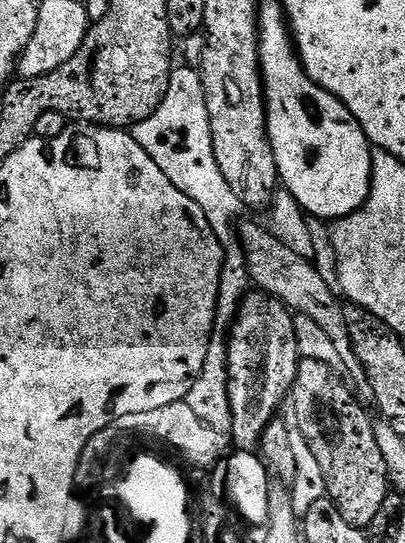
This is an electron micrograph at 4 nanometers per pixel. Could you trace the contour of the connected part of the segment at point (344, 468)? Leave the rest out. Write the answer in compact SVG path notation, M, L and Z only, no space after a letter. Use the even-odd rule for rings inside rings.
M300 358L297 377L291 386L289 407L295 410L296 430L299 429L312 457L315 458L315 463L323 474L323 483L327 486L326 494L337 505L341 517L345 517L351 527L370 527L389 494L389 482L385 458L381 455L374 436L375 423L370 419L366 406L361 403L348 380L340 372L325 366L321 361Z

